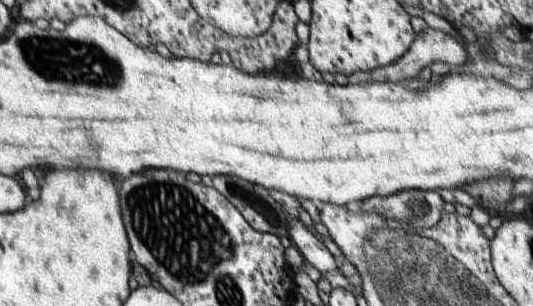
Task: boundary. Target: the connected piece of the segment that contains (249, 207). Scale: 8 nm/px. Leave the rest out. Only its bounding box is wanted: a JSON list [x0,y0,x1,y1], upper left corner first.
[212,176,296,247]

